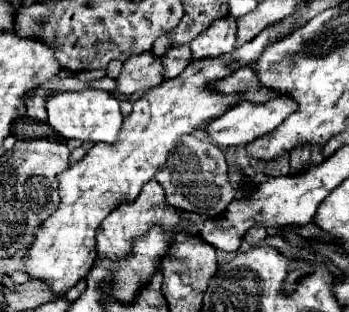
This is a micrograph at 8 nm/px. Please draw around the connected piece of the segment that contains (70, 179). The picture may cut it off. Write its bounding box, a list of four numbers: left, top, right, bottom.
[23,20,291,296]

